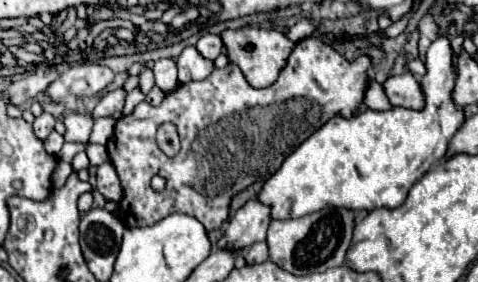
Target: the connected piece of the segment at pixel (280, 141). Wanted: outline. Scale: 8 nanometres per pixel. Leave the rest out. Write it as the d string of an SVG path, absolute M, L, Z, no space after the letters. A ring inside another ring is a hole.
M309 37L295 45L287 59L287 65L281 69L277 81L269 87L253 89L243 77L239 65L229 63L223 69L215 69L203 81L189 81L167 93L163 103L157 107L149 105L147 101L139 103L133 113L117 119L113 137L107 143L109 159L123 187L123 197L117 211L119 219L125 227L147 227L179 211L199 219L207 231L221 227L221 223L229 217L229 203L237 193L241 193L255 181L269 179L283 165L285 157L291 155L311 133L315 133L331 117L351 117L359 109L367 87L369 67L369 57L361 55L359 59L349 63L333 47L325 45L315 37ZM165 121L175 123L181 137L181 151L175 157L167 157L155 141L157 127ZM153 175L161 175L167 179L165 191L155 193L151 189L149 183Z

